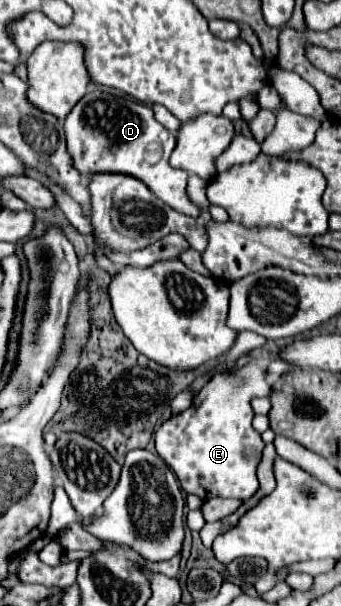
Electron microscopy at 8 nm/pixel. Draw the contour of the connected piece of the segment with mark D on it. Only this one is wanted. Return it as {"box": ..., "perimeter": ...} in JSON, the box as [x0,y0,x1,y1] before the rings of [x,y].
{"box":[64,88,200,218],"perimeter":[[[98,88],[88,92],[70,110],[64,130],[74,166],[84,176],[90,176],[94,172],[130,174],[140,178],[162,202],[166,202],[174,210],[194,218],[200,214],[200,210],[190,202],[186,194],[188,172],[180,172],[178,168],[172,168],[168,164],[168,158],[176,146],[176,136],[172,136],[164,126],[156,122],[150,106]]]}

